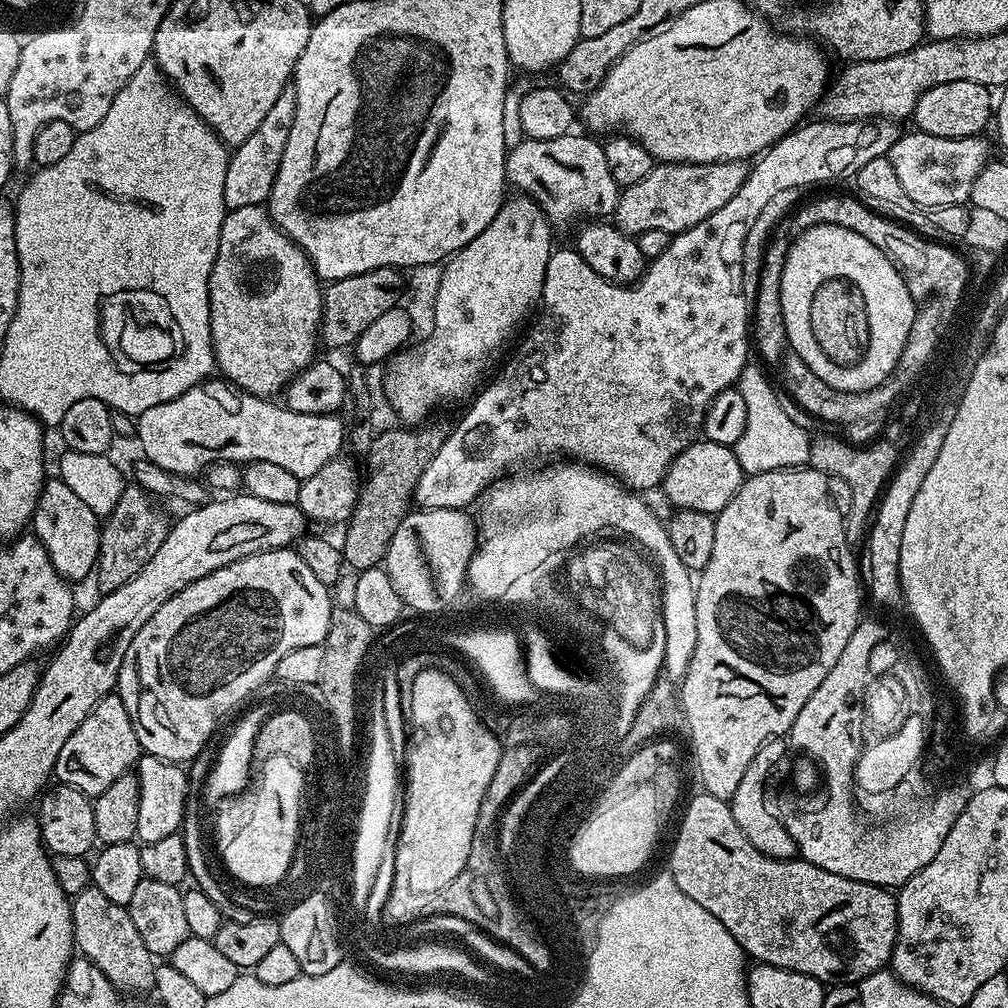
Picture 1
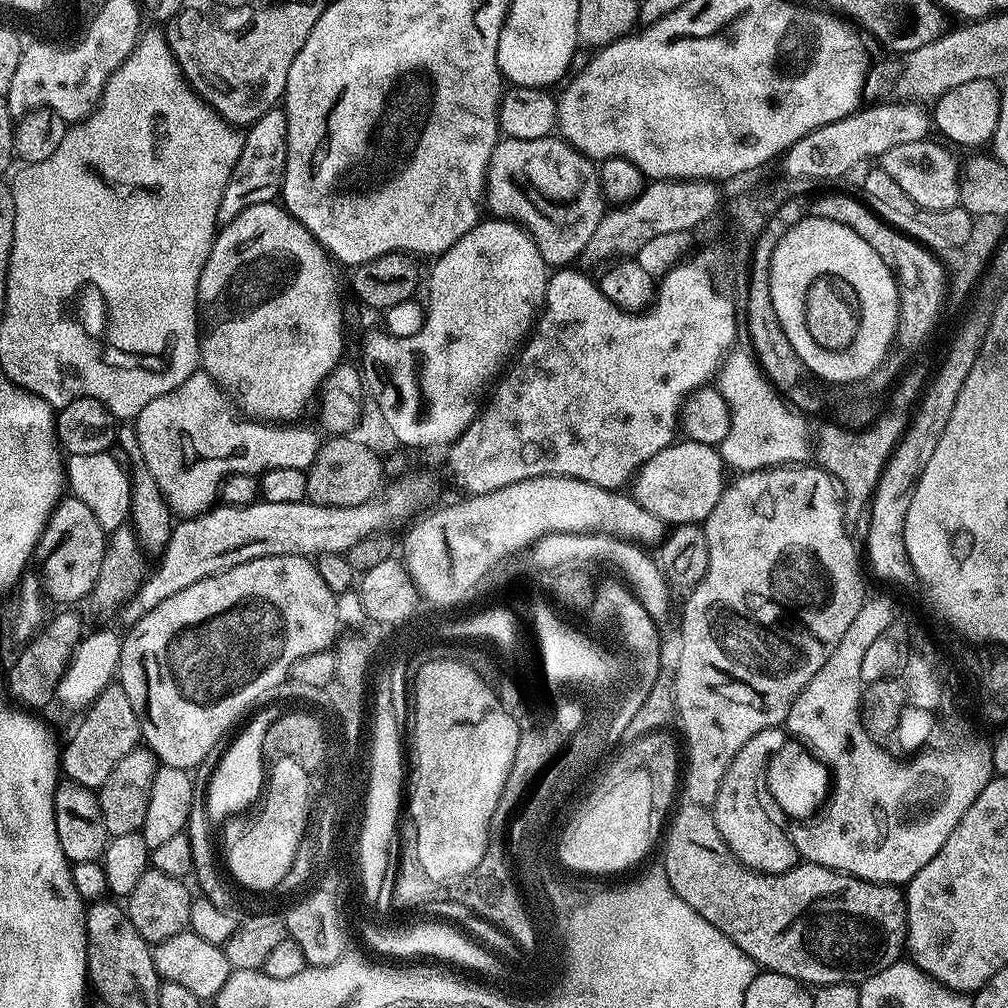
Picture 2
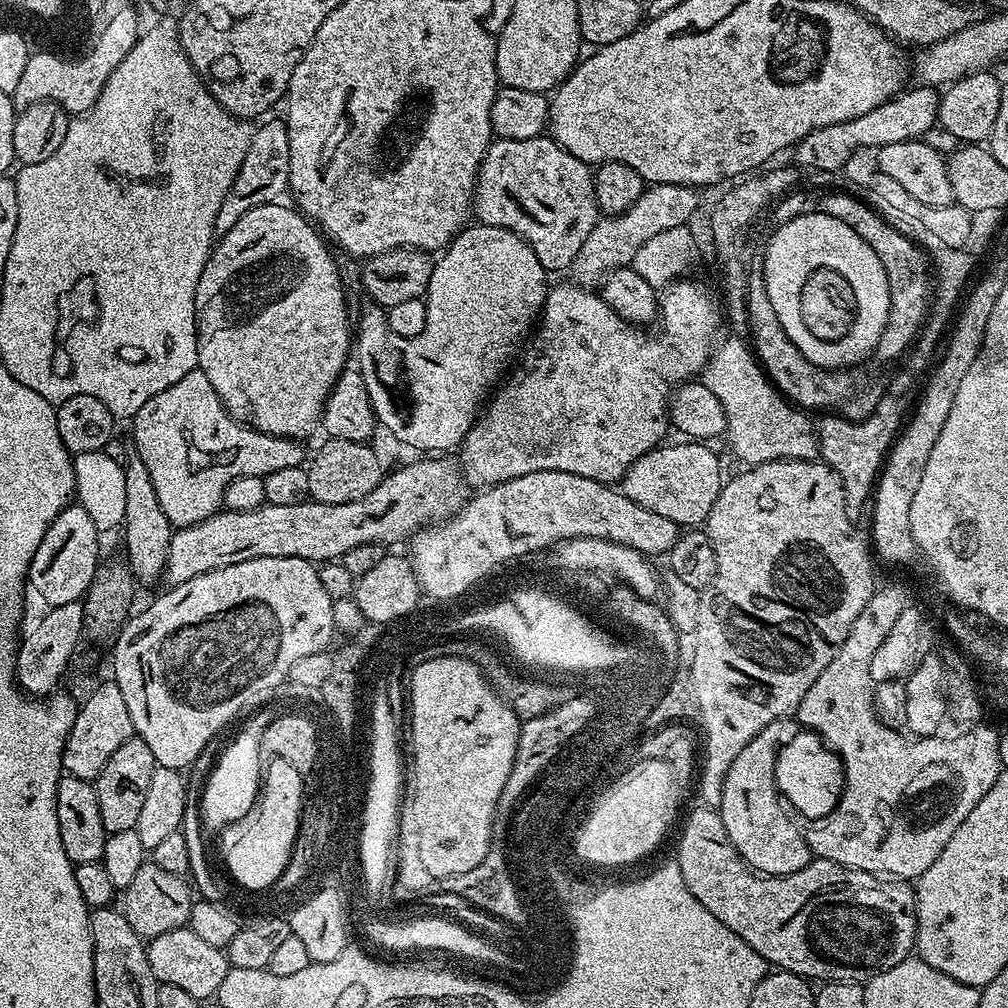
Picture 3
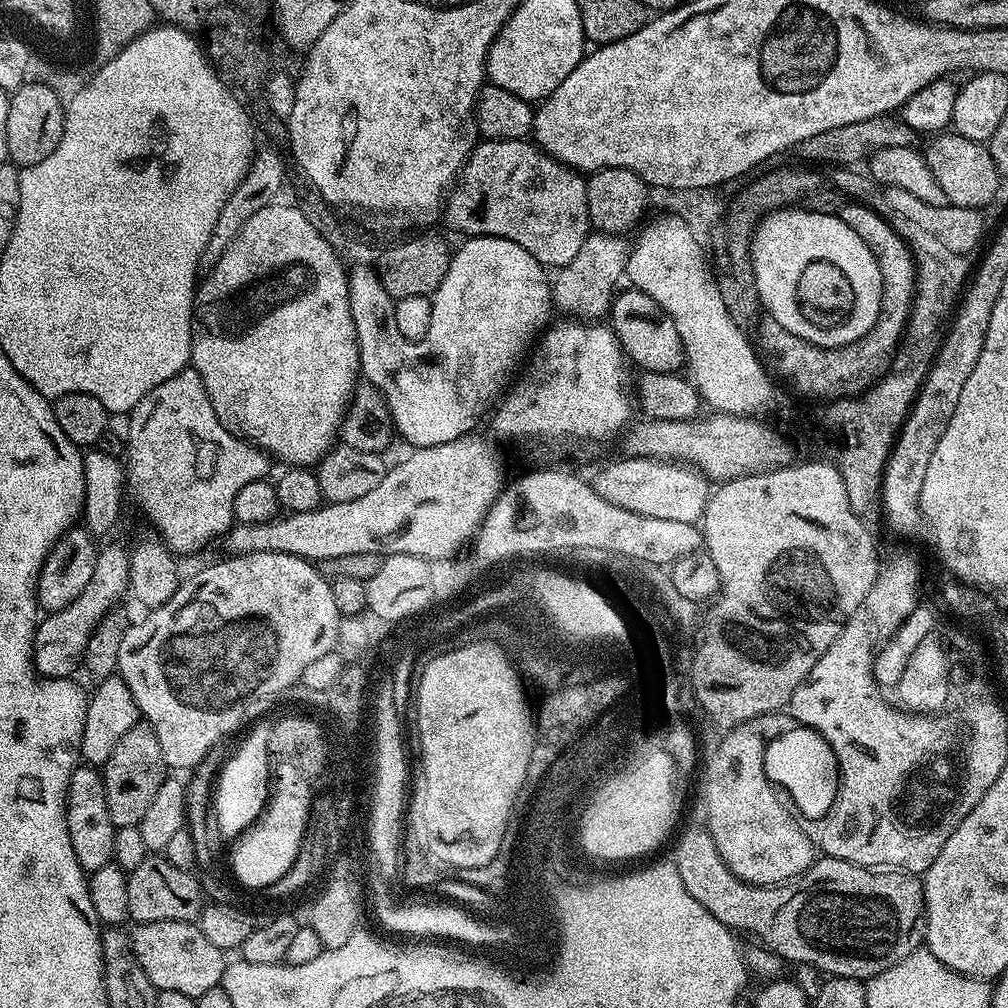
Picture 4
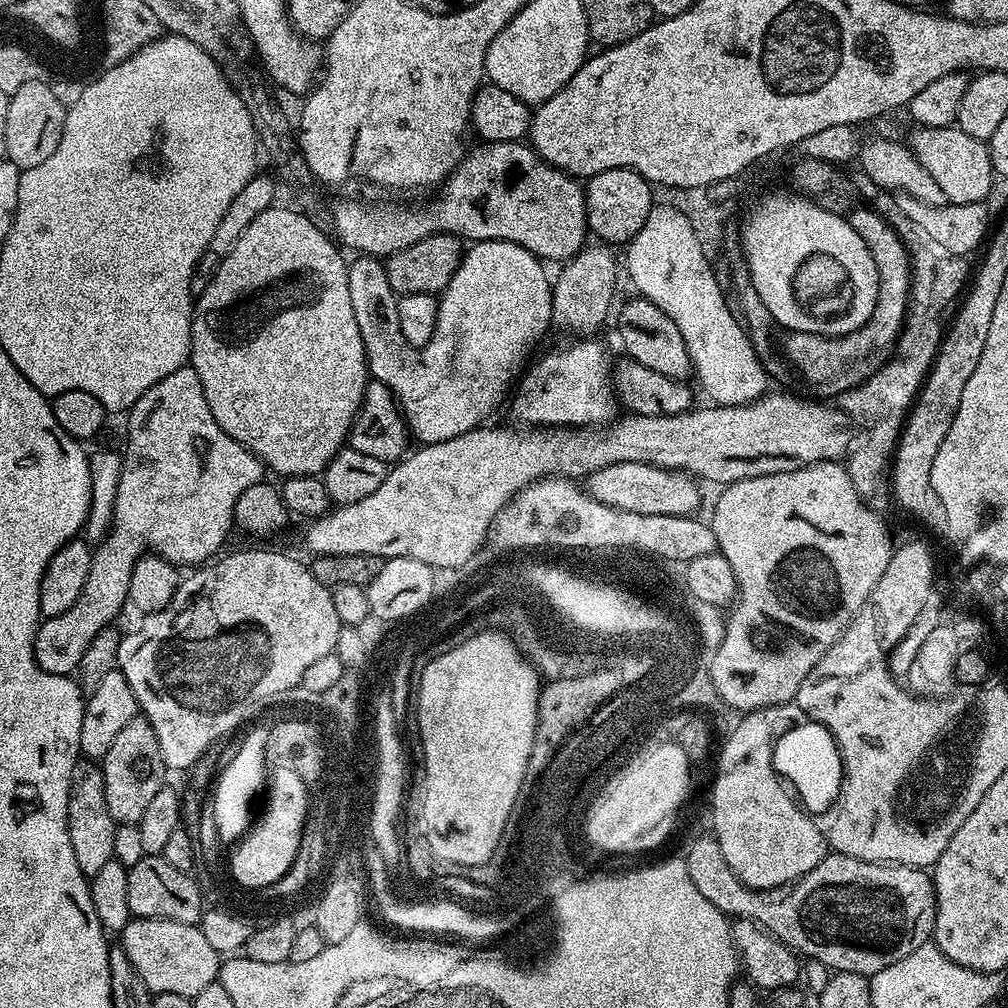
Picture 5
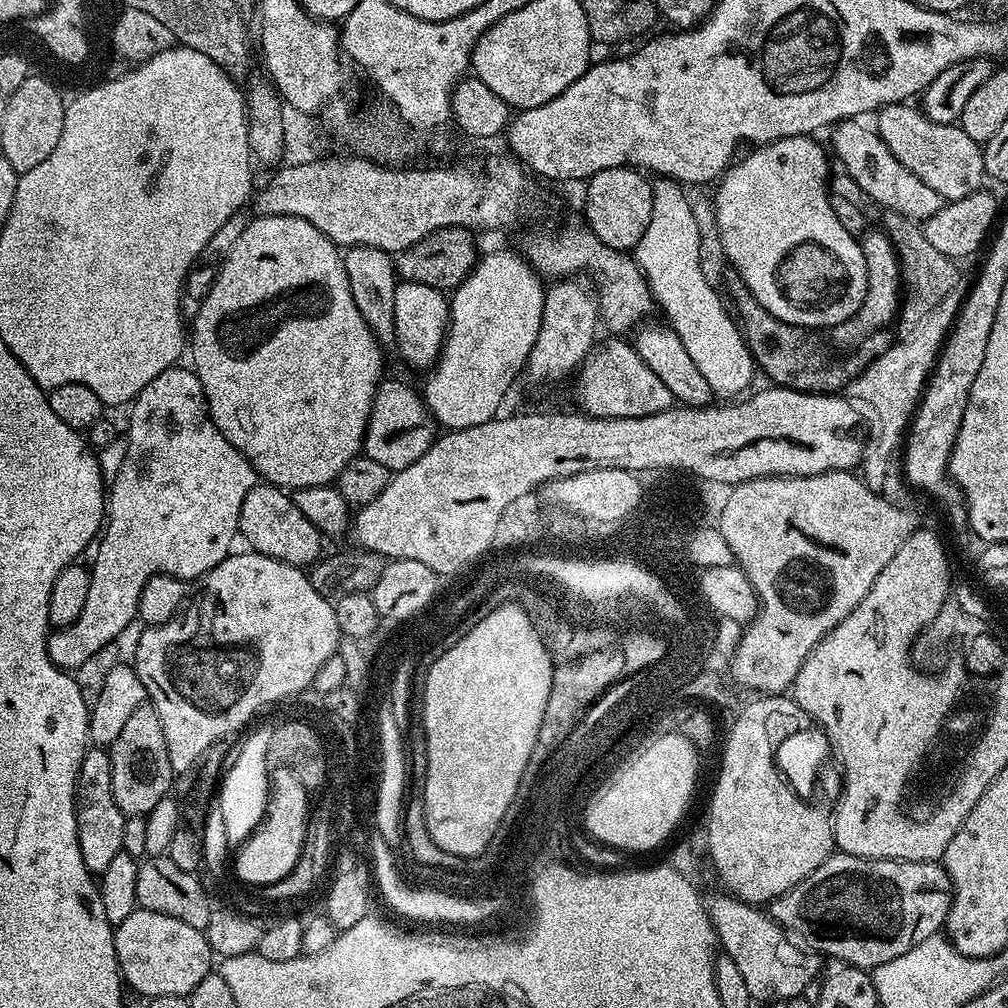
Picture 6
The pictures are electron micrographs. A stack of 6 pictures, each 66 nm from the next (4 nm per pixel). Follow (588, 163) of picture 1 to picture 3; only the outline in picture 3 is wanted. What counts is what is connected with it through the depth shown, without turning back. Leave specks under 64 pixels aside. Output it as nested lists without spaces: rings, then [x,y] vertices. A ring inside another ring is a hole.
[[[551,135],[535,136],[525,140],[502,140],[493,139],[488,145],[488,153],[484,155],[484,161],[480,163],[480,172],[476,175],[476,191],[472,194],[472,210],[475,219],[480,224],[488,227],[504,227],[514,234],[518,234],[534,250],[538,262],[542,262],[545,273],[560,272],[571,269],[574,258],[578,258],[578,250],[582,250],[582,242],[586,242],[586,237],[590,235],[590,230],[594,230],[597,220],[601,219],[602,213],[596,201],[596,177],[593,169],[586,162],[574,158],[574,154],[567,152],[558,141],[552,139]]]

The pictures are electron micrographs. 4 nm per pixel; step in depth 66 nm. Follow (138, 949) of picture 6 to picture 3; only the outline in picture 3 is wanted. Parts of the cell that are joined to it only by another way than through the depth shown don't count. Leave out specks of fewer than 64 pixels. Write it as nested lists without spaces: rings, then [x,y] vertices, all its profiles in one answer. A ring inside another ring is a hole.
[[[187,926],[153,936],[146,945],[150,968],[159,983],[182,986],[186,994],[194,994],[194,998],[201,1002],[207,1001],[207,996],[215,997],[230,967],[225,949],[210,946],[210,942],[198,938],[198,934]]]

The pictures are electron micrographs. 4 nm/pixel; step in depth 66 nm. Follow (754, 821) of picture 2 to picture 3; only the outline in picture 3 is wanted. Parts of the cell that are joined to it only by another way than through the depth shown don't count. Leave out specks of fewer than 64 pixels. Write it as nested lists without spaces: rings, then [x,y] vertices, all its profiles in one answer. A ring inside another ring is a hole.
[[[785,718],[770,722],[770,726],[754,734],[754,738],[742,746],[734,762],[730,762],[720,791],[718,811],[725,836],[735,846],[744,863],[765,876],[789,876],[805,868],[808,861],[813,859],[804,841],[803,831],[799,827],[796,829],[795,822],[784,813],[785,805],[778,795],[773,776],[774,746],[790,742],[797,731],[797,721]]]

